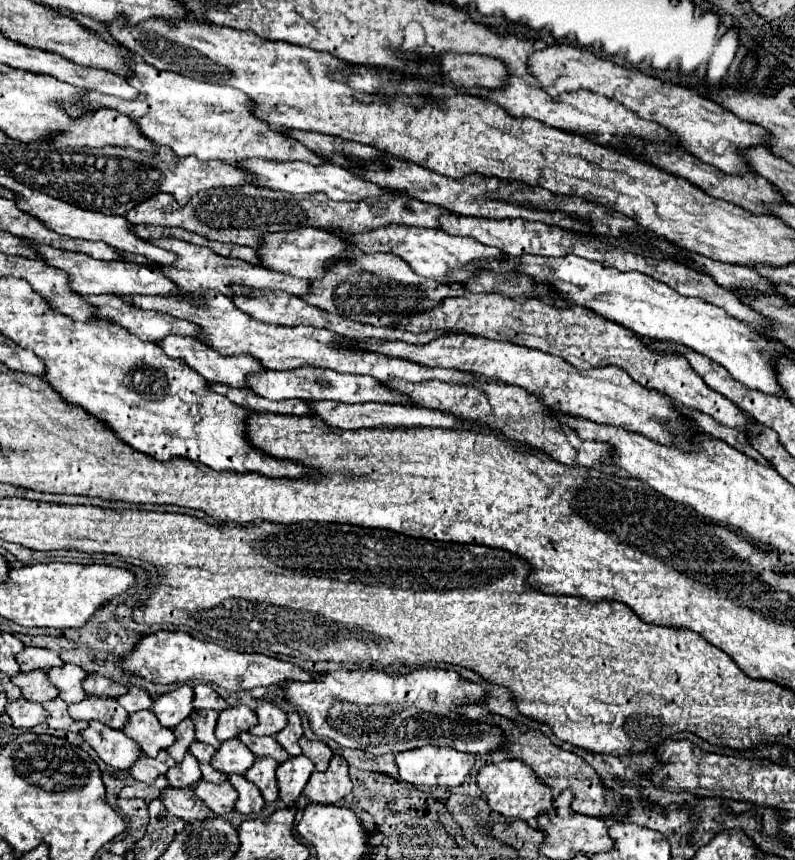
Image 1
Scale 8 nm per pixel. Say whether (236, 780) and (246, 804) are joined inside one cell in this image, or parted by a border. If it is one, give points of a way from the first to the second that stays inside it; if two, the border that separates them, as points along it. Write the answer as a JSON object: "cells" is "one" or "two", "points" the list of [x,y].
{"cells":"one","points":[[246,801]]}

